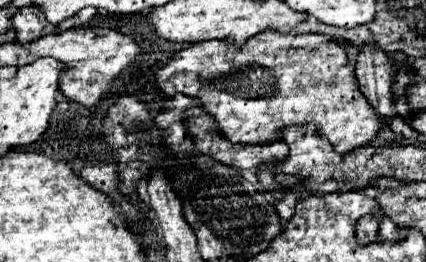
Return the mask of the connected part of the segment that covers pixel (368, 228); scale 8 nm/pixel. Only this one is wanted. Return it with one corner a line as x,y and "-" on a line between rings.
363,217
363,219
359,219
359,223
357,223
357,241
359,241
359,233
361,233
361,237
373,237
375,239
375,231
377,231
377,221
373,219
373,217

